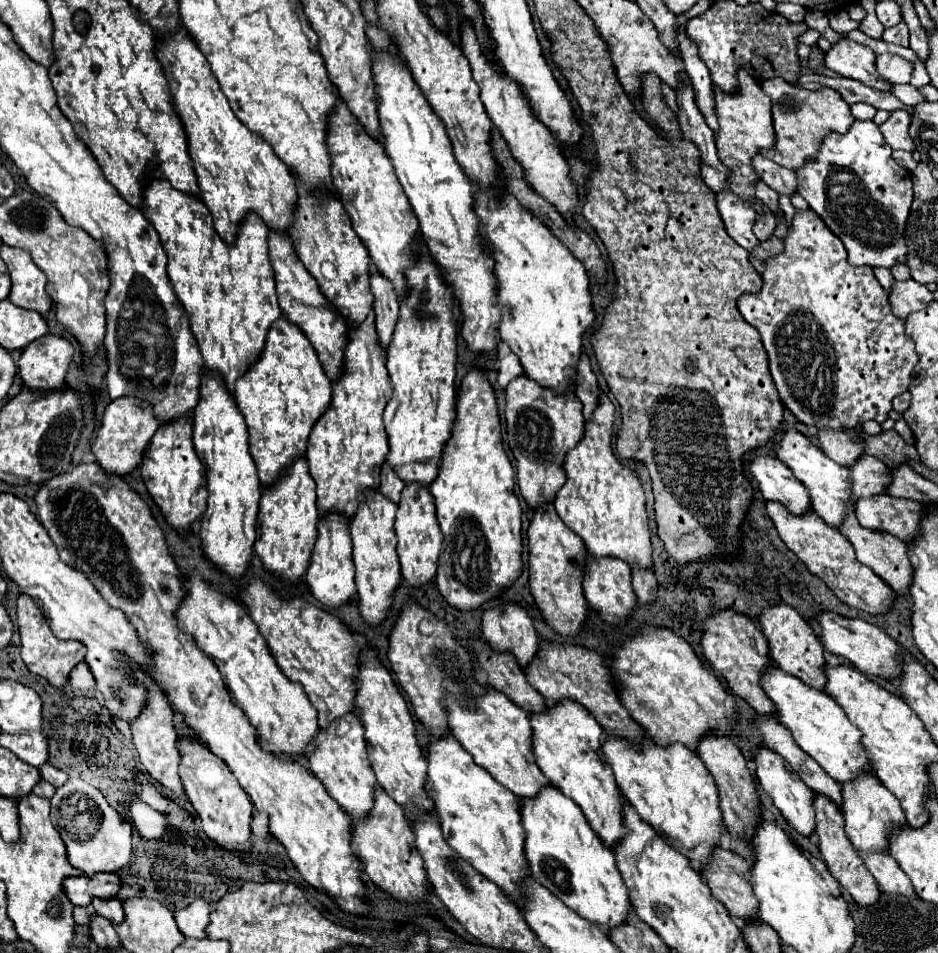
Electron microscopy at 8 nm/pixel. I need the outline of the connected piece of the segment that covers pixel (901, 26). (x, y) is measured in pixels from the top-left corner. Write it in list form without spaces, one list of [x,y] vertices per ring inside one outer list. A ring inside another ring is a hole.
[[[900,21],[898,25],[884,29],[882,41],[894,43],[894,45],[902,45],[902,47],[908,47],[908,27],[906,27],[906,23]]]

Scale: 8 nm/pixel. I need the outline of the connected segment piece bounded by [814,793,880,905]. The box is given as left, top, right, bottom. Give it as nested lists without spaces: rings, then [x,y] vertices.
[[[814,793],[814,809],[816,809],[816,835],[818,835],[818,847],[822,853],[822,859],[826,861],[830,873],[842,883],[844,891],[860,905],[874,905],[874,901],[878,901],[880,897],[880,889],[874,881],[874,877],[870,875],[870,871],[864,867],[862,859],[858,857],[858,853],[854,851],[854,845],[850,843],[850,839],[844,833],[844,817],[838,809],[838,805],[834,805],[834,801],[826,795]]]

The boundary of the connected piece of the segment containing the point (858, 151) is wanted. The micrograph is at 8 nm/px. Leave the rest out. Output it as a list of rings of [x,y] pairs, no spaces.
[[[856,119],[844,135],[828,133],[818,153],[796,169],[796,177],[796,191],[824,219],[830,231],[842,237],[850,265],[890,269],[904,261],[904,227],[912,203],[912,179],[910,171],[892,159],[892,149],[872,119]]]

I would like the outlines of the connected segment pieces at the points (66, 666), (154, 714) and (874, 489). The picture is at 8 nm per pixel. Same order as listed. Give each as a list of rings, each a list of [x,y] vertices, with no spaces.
[[[22,593],[16,601],[16,607],[18,607],[18,631],[20,631],[20,639],[22,639],[20,655],[22,655],[24,663],[28,665],[28,669],[32,673],[44,677],[50,685],[62,687],[68,681],[72,667],[78,665],[78,661],[84,661],[86,645],[82,645],[78,641],[64,641],[64,639],[54,637],[54,633],[46,625],[44,615],[40,613],[40,609],[36,607],[36,603],[30,595]]]
[[[134,665],[134,681],[142,683],[146,687],[146,705],[140,709],[140,715],[136,717],[136,721],[130,725],[132,729],[132,741],[134,741],[134,747],[138,751],[138,757],[140,757],[140,763],[144,765],[144,769],[158,781],[162,783],[164,787],[172,789],[178,797],[184,797],[184,789],[182,789],[182,783],[180,783],[180,777],[178,777],[178,763],[180,763],[180,757],[178,757],[178,751],[174,747],[176,739],[178,739],[178,733],[174,729],[174,723],[172,723],[172,717],[174,717],[174,711],[170,709],[164,693],[158,689],[158,685],[154,685],[154,681]]]
[[[862,455],[848,467],[848,471],[852,479],[852,495],[856,499],[882,493],[888,485],[888,467],[876,457]]]

